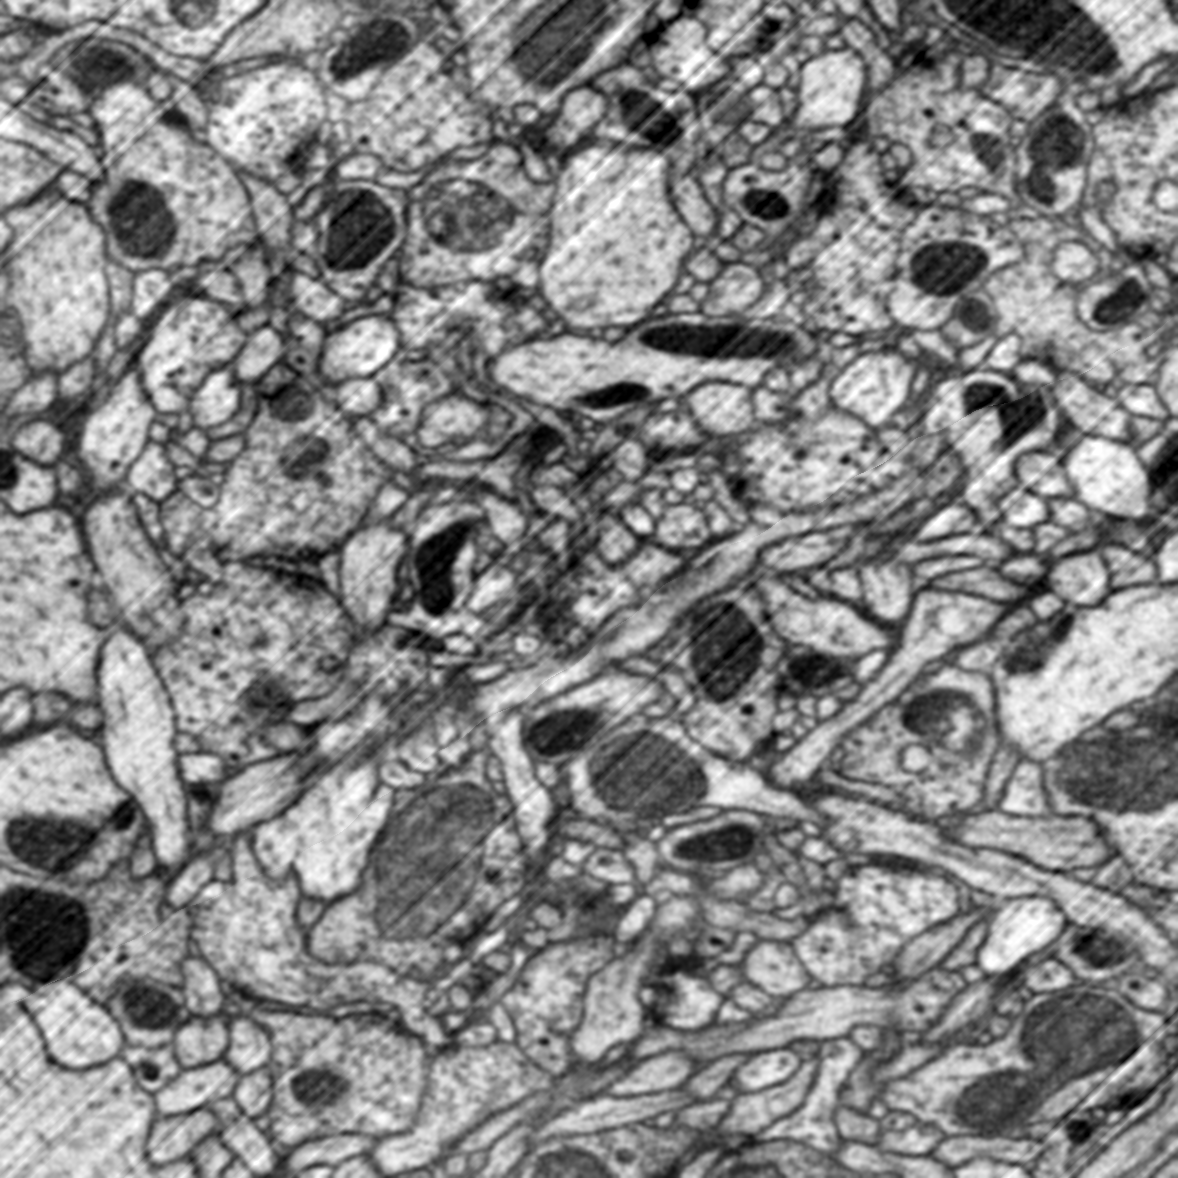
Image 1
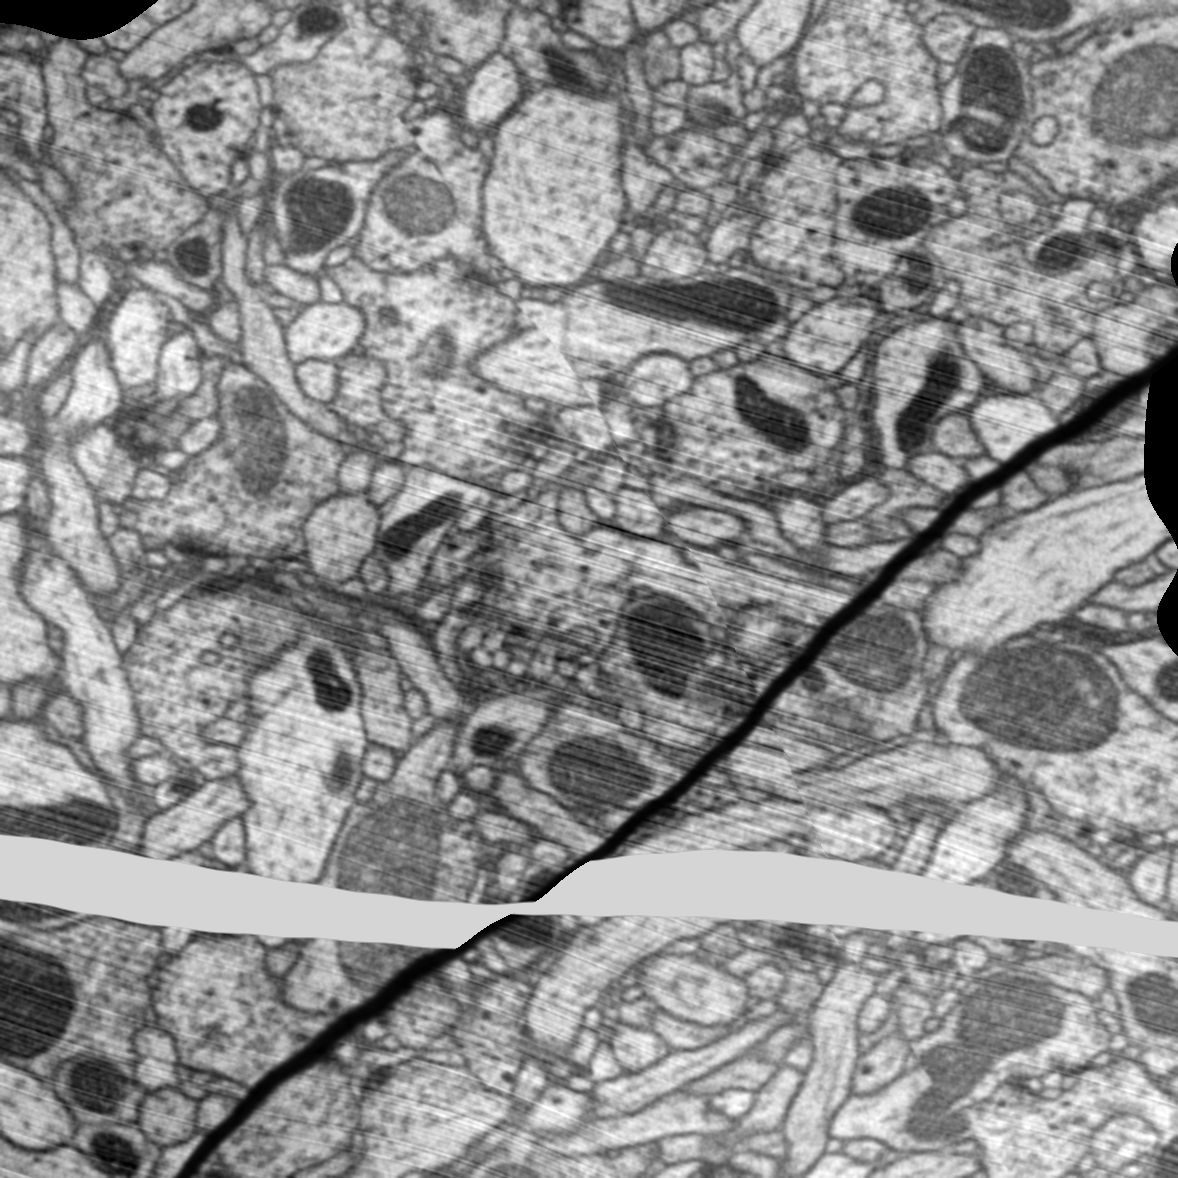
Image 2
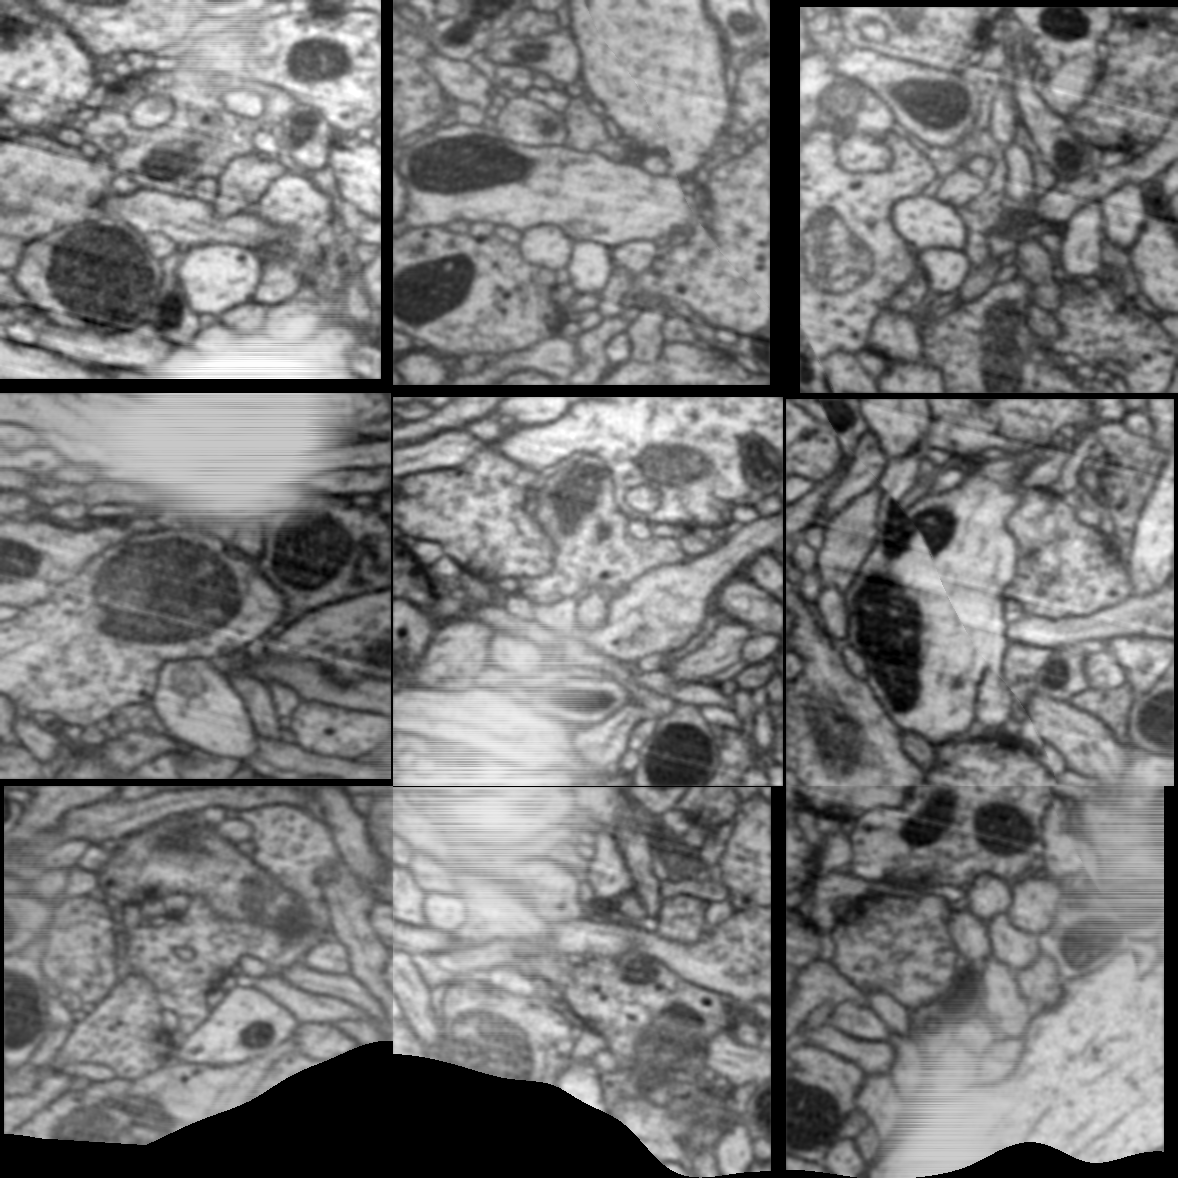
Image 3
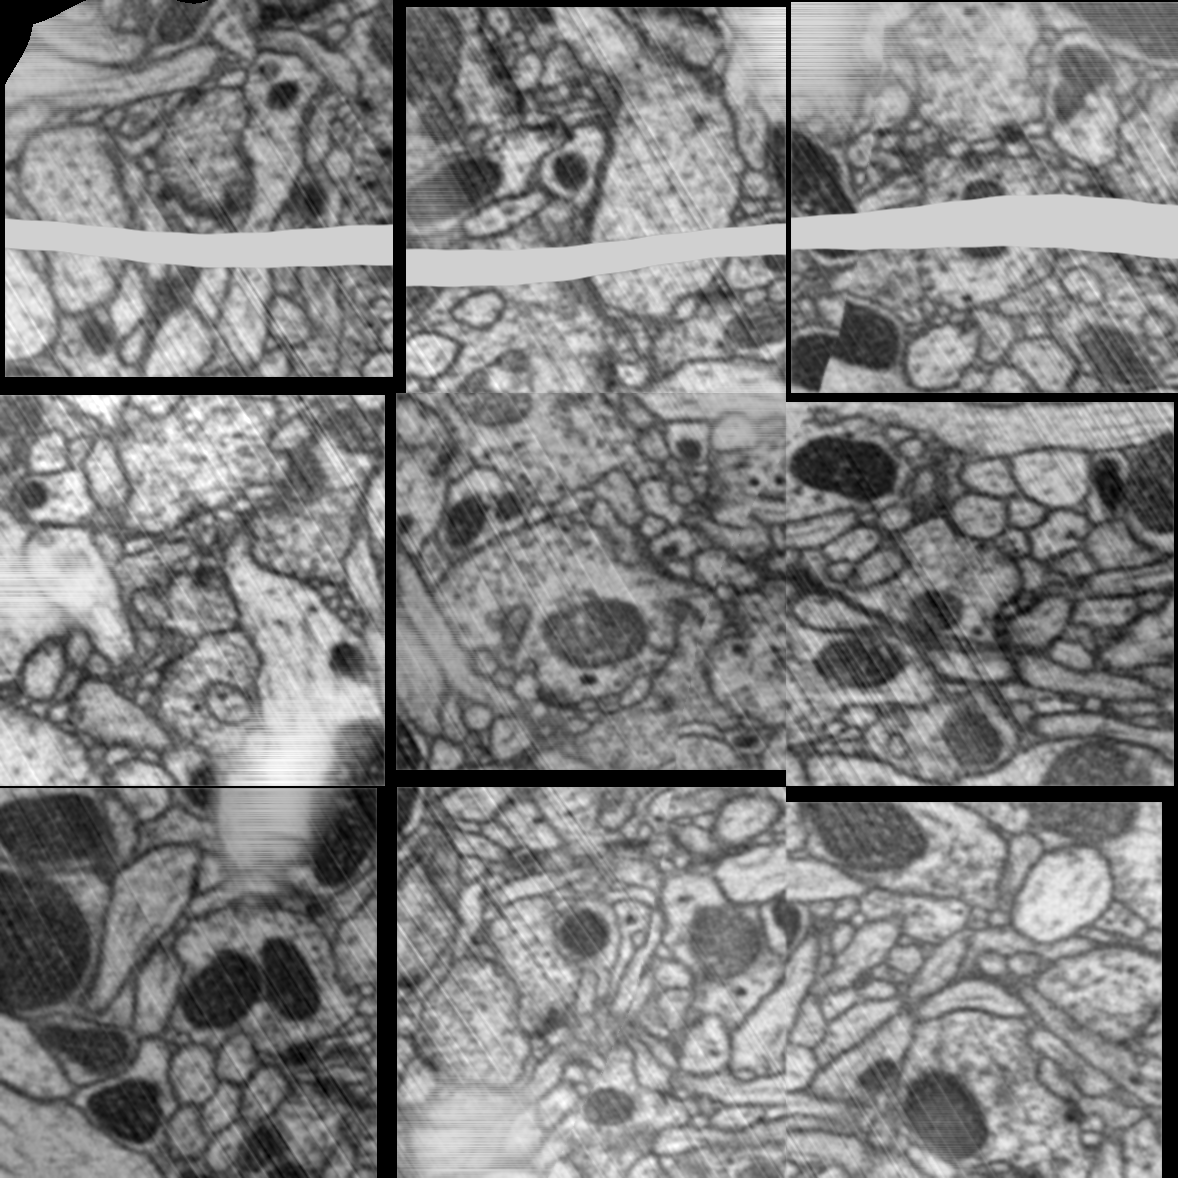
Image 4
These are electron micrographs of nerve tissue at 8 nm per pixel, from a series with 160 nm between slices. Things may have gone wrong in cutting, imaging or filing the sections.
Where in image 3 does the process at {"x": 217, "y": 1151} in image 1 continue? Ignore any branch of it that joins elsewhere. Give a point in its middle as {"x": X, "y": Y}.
{"x": 1005, "y": 1008}

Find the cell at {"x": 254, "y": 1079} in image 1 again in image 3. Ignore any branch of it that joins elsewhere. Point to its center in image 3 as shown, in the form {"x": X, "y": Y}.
{"x": 969, "y": 936}

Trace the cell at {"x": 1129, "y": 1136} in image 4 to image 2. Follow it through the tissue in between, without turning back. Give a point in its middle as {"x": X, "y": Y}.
{"x": 1123, "y": 1139}

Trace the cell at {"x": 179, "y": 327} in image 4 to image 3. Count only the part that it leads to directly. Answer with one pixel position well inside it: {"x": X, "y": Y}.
{"x": 1163, "y": 273}

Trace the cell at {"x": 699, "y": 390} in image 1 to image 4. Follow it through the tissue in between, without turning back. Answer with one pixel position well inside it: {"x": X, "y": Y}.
{"x": 734, "y": 432}

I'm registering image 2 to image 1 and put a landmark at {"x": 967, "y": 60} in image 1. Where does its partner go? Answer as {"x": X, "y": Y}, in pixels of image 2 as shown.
{"x": 892, "y": 7}

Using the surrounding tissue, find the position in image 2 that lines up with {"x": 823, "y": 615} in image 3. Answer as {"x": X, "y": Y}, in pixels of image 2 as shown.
{"x": 403, "y": 747}

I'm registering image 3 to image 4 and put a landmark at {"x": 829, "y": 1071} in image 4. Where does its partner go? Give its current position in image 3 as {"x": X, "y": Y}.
{"x": 399, "y": 904}

